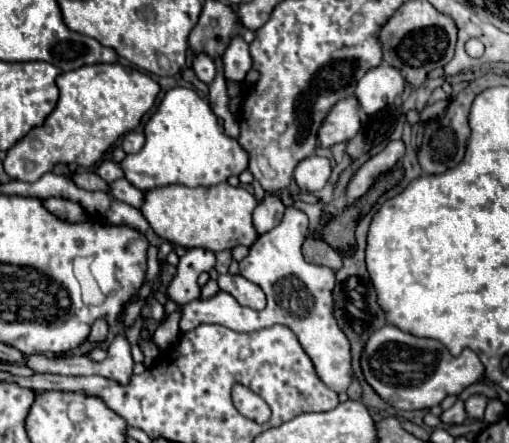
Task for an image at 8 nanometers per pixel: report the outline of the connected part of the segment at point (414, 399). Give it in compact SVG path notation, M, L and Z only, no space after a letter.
M385 325L369 337L361 355L361 371L373 391L401 411L431 409L445 397L459 395L465 387L483 379L485 373L475 351L463 349L459 357L451 357L439 341L413 337L393 325Z

